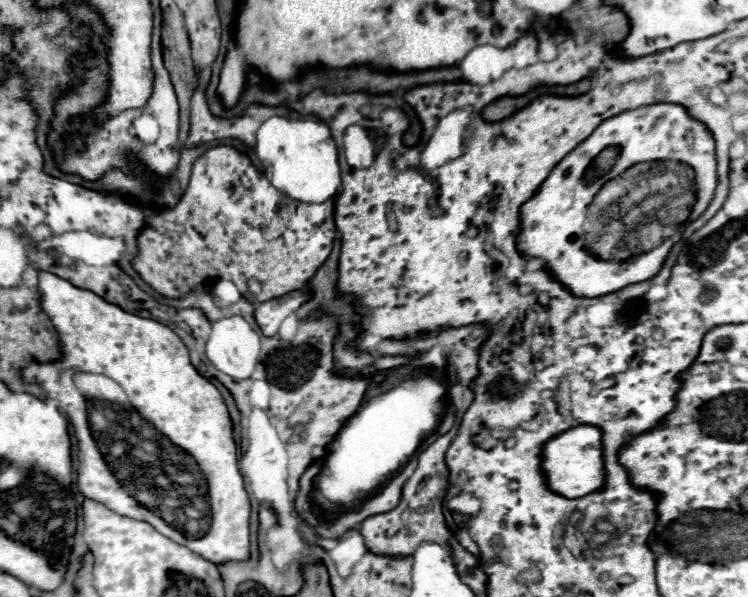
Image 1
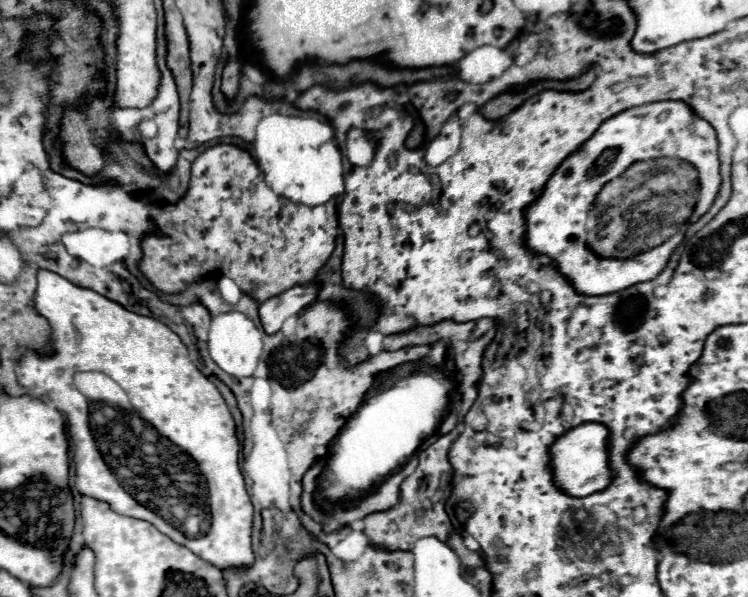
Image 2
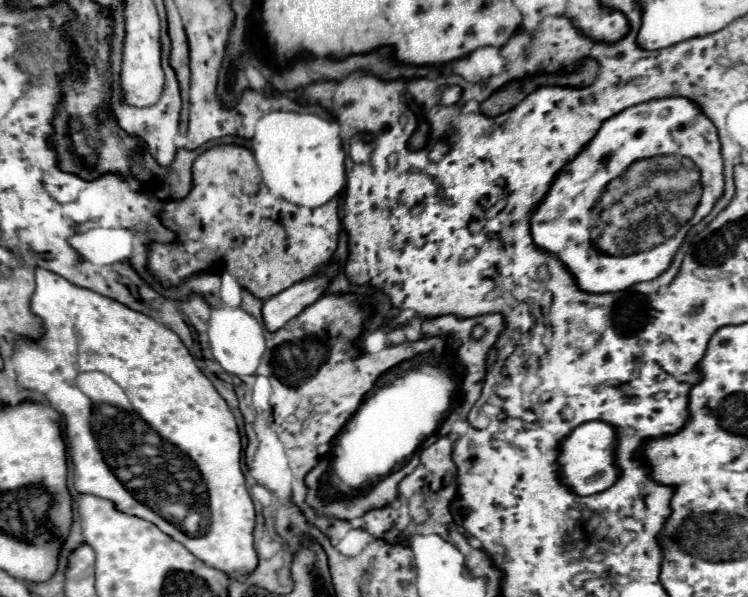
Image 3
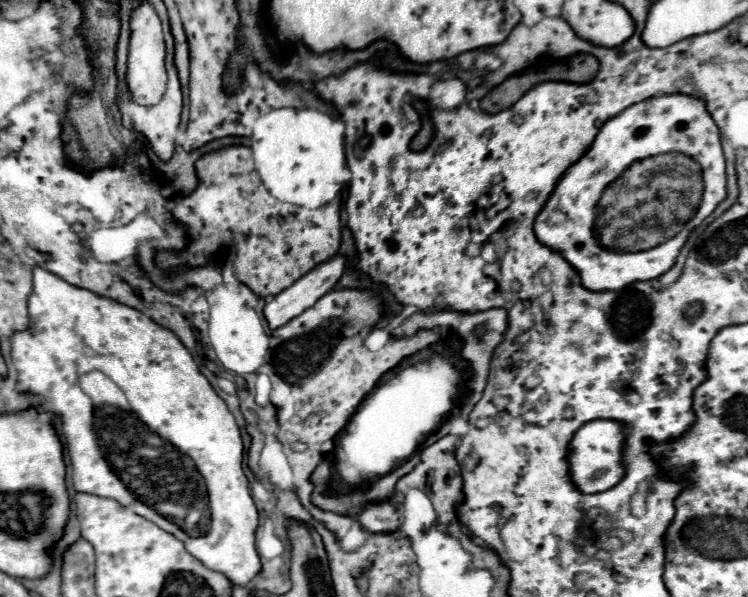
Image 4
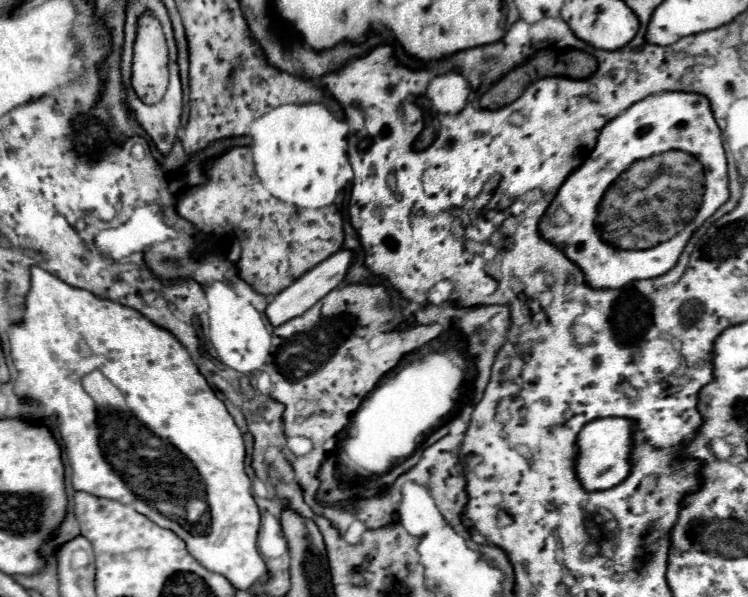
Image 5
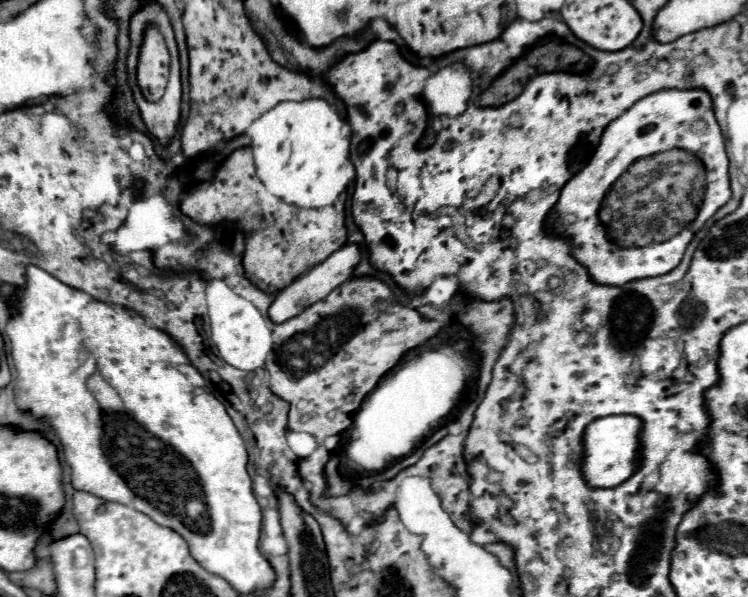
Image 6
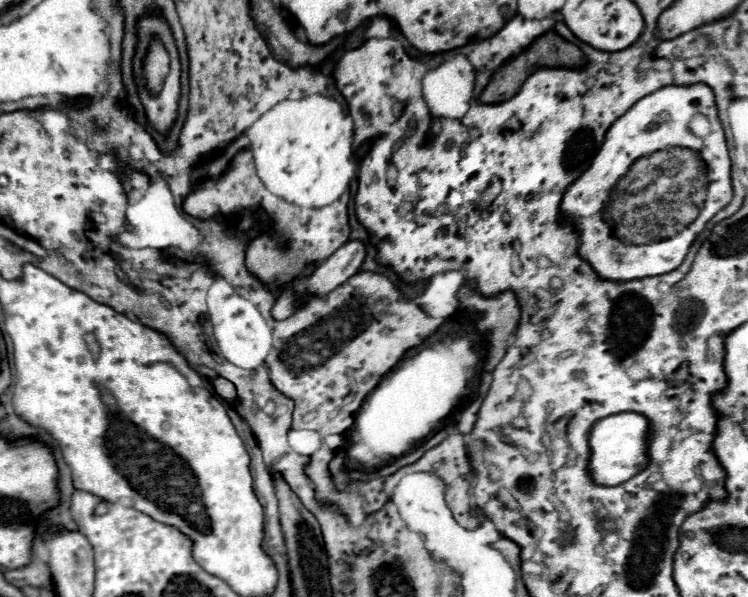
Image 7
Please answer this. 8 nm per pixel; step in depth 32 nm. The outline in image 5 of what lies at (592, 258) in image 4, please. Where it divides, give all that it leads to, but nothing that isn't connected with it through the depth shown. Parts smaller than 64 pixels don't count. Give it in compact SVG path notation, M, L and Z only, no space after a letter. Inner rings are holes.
M662 92L632 104L628 110L612 118L600 130L594 150L578 168L574 168L568 174L568 178L558 188L554 200L550 202L548 210L538 222L538 232L542 240L564 248L564 254L582 270L588 286L600 290L602 288L618 290L630 282L656 278L666 274L670 268L674 268L692 232L700 228L702 222L708 216L712 216L716 208L726 200L728 200L726 156L722 148L720 128L714 122L708 100L700 94L690 94L690 92ZM668 150L688 152L694 158L698 158L698 162L704 166L704 200L694 220L690 220L684 226L684 230L678 232L672 240L652 246L648 250L616 250L604 244L598 230L594 228L594 212L606 188L632 162Z

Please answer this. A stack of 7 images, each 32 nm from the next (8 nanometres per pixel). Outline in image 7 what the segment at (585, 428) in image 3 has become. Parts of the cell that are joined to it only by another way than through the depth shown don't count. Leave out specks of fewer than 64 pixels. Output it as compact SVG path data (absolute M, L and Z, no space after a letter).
M622 412L598 420L592 426L588 440L590 446L588 472L592 482L598 486L618 486L636 476L640 470L644 470L648 462L646 436L648 436L648 420L636 412Z

